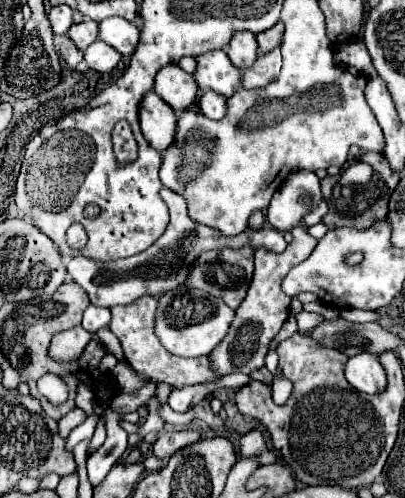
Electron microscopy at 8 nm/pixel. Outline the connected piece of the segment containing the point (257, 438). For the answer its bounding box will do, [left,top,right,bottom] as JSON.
[238,430,278,464]

